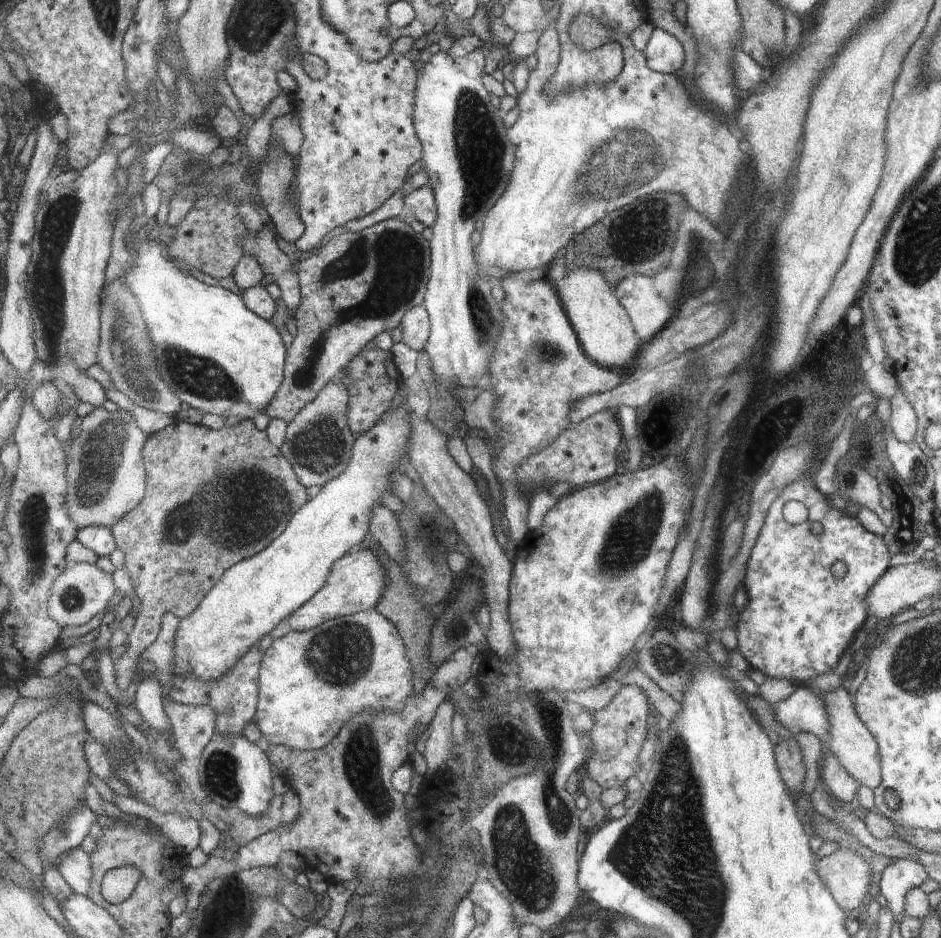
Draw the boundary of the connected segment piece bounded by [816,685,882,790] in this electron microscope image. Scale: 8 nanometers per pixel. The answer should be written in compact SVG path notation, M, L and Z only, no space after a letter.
M834 687L825 693L820 694L821 701L827 711L828 716L828 753L836 755L840 764L850 773L850 776L859 784L859 786L868 786L870 790L879 786L882 779L882 769L880 768L879 745L872 736L867 725L860 720L855 711L854 695L850 696L844 687Z

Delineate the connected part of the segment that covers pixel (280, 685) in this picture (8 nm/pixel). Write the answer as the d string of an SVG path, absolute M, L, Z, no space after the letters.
M375 607L355 615L327 620L324 624L307 631L290 631L286 636L271 640L265 644L263 657L264 668L259 668L260 712L256 712L256 726L269 745L286 745L300 751L315 752L324 748L350 718L366 709L376 709L379 712L380 709L388 707L393 712L399 712L405 700L410 696L410 692L412 692L412 670L410 670L410 660L407 657L406 647L403 648L398 634L396 634L396 628L392 626L391 621L382 616Z

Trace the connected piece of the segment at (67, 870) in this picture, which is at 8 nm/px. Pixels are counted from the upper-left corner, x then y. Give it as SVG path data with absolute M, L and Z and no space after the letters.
M81 847L66 852L59 862L60 872L76 893L89 895L94 878L94 867L90 853Z

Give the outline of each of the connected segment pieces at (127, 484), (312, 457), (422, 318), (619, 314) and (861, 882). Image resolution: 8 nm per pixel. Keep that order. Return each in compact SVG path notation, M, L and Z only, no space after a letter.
M97 407L81 420L68 447L70 450L69 509L80 530L95 526L114 528L143 502L149 485L149 474L146 474L147 461L144 456L149 437L129 411L108 411L106 408Z
M332 380L287 424L281 450L306 488L323 486L347 469L356 439L347 421L348 403L347 388L337 380Z
M424 305L411 308L403 316L399 327L401 327L401 342L406 346L414 349L417 353L427 346L431 332L431 319Z
M579 266L570 269L557 284L571 323L579 339L593 361L607 369L627 369L635 363L640 340L634 332L634 324L619 297L612 294L603 274L592 267Z
M838 849L816 861L819 876L844 911L864 906L870 880L869 865L848 849Z

